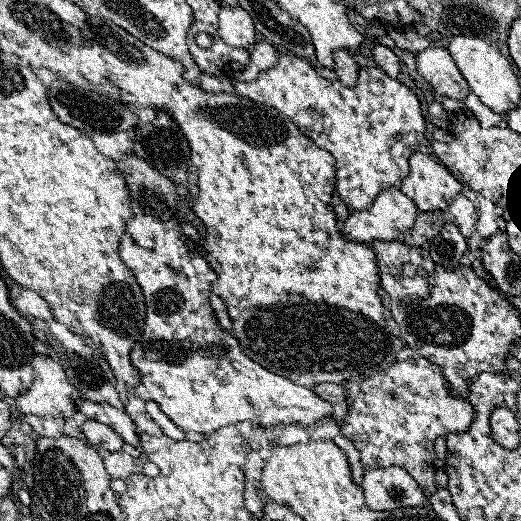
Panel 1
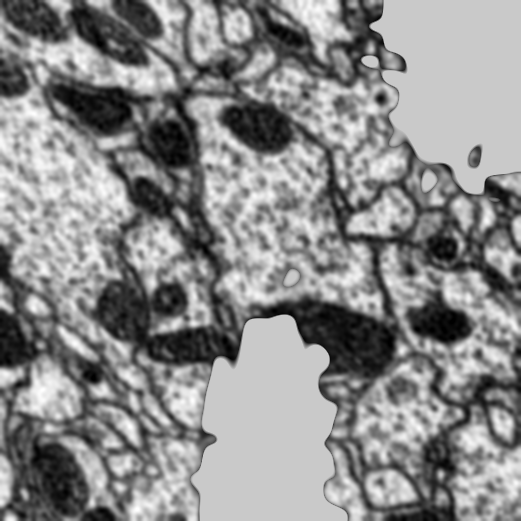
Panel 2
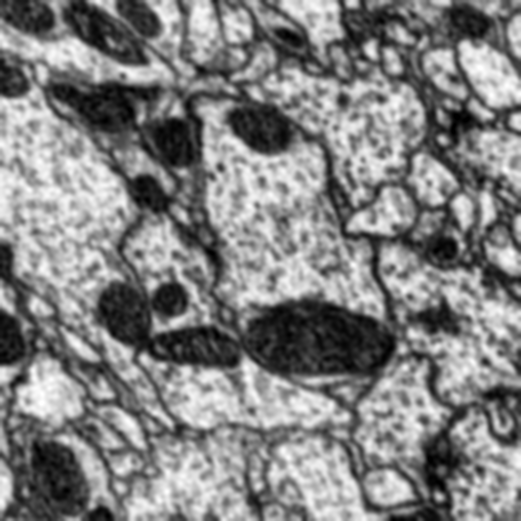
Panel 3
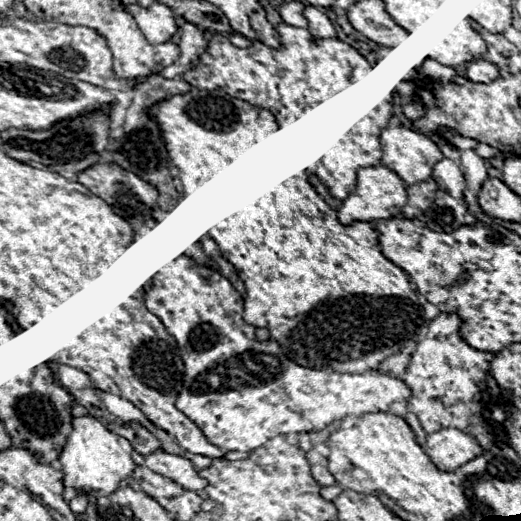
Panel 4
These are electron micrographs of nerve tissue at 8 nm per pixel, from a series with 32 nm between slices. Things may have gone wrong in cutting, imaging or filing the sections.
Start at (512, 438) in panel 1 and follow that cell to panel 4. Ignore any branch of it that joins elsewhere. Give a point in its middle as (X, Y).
(484, 272)

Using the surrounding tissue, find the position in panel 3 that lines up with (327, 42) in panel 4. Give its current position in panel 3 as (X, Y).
(395, 80)

